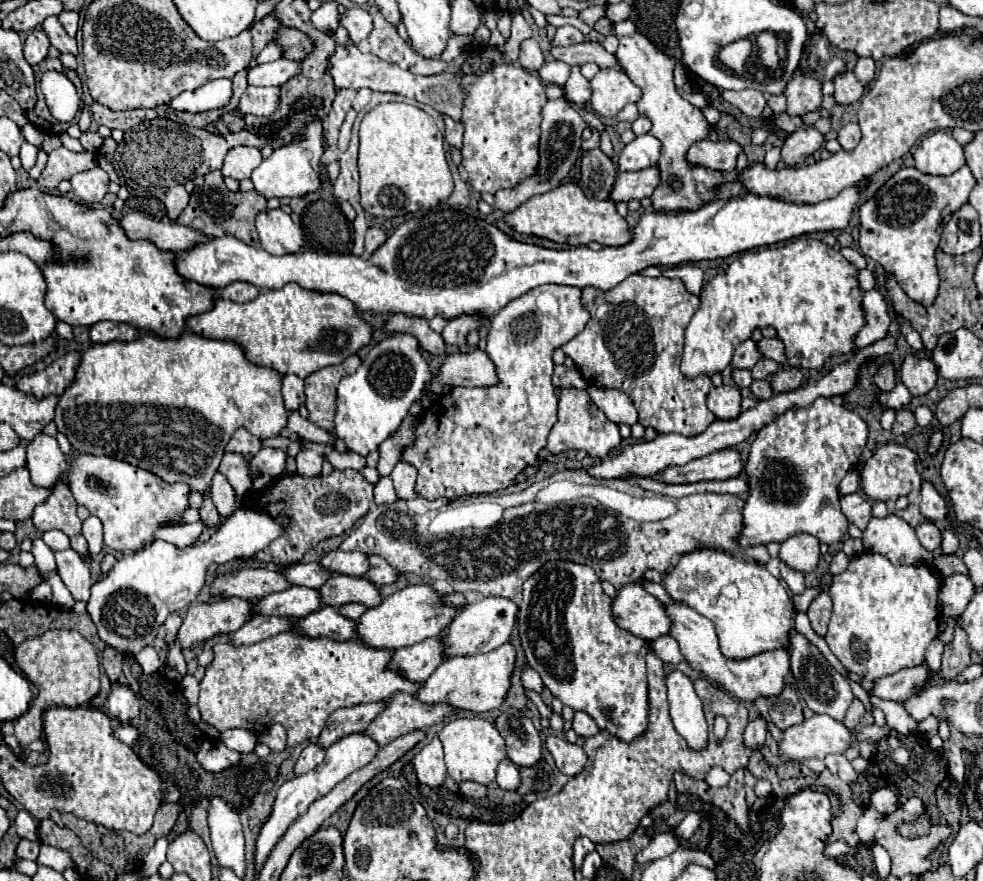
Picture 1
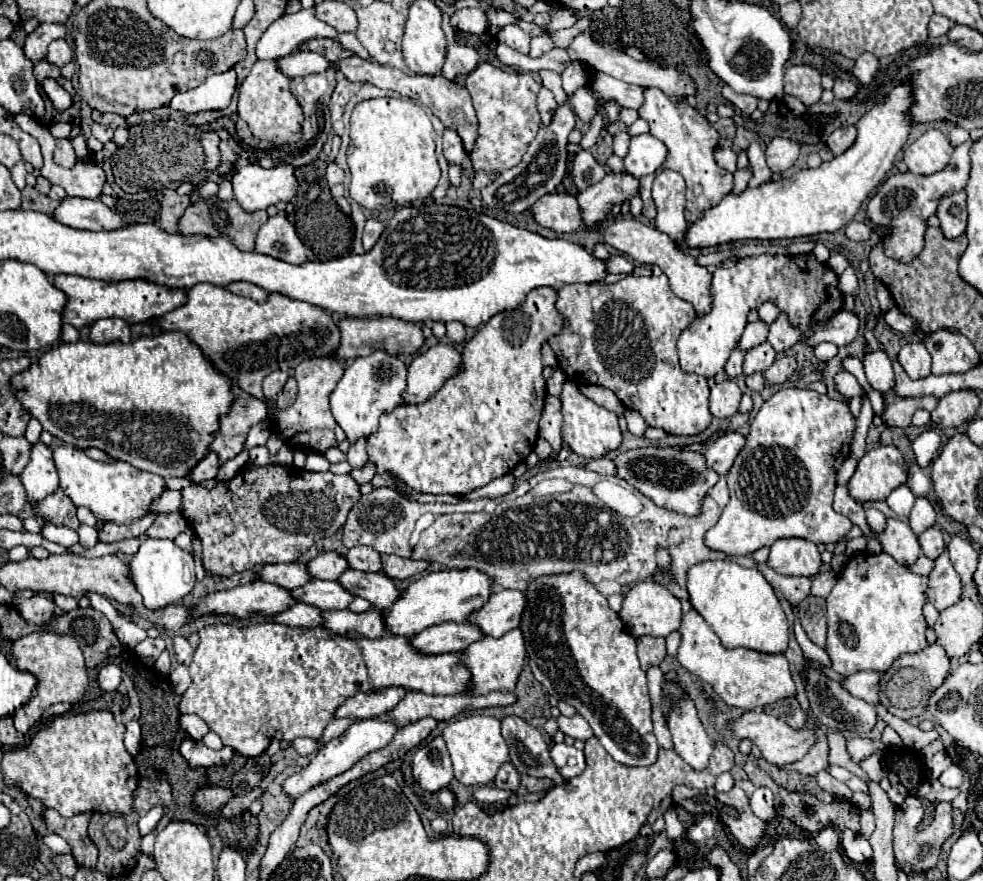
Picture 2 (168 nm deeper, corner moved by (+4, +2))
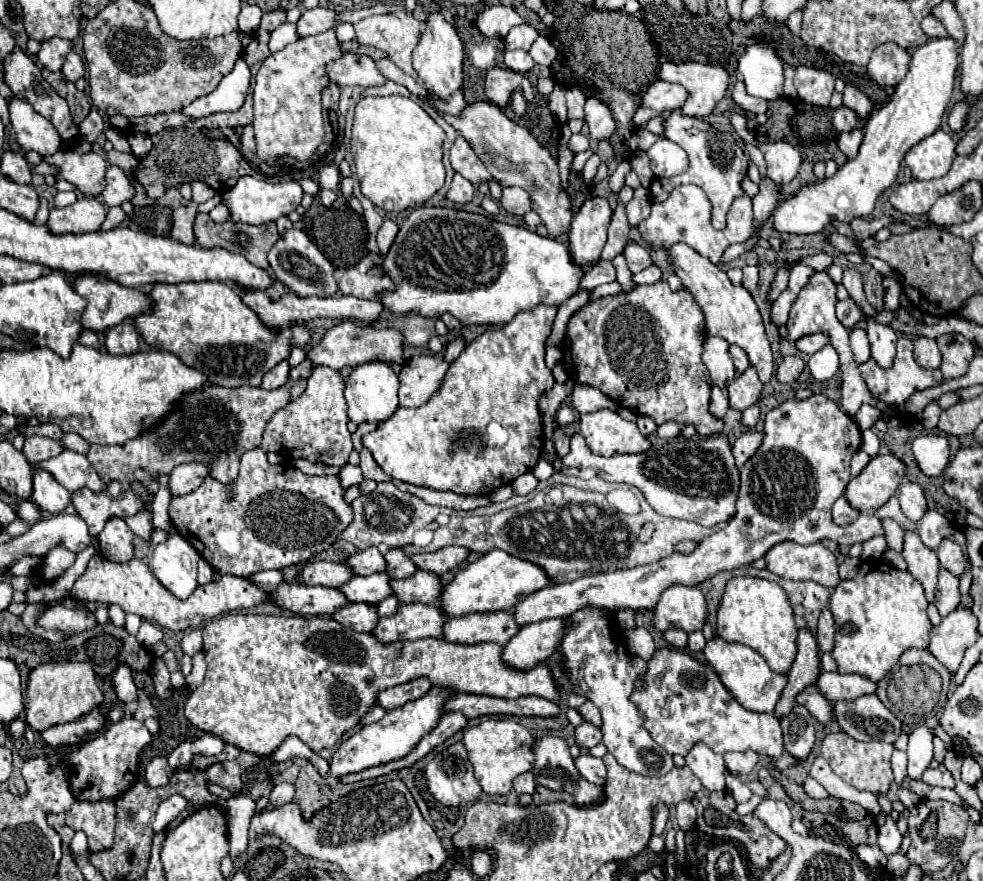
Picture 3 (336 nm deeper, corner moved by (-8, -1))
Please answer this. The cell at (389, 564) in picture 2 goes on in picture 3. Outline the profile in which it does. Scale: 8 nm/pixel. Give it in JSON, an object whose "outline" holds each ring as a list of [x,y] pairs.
{"outline":[[[444,547],[438,549],[434,553],[418,553],[418,555],[410,555],[412,563],[416,563],[418,569],[422,571],[432,571],[436,575],[442,575],[454,567],[458,567],[464,559],[468,557],[468,549],[464,547]]]}

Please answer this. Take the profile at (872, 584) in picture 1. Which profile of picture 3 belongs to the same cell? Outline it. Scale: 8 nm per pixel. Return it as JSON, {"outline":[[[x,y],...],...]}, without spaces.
{"outline":[[[880,559],[864,561],[858,575],[840,581],[830,597],[830,611],[836,621],[836,645],[832,657],[838,663],[838,671],[860,673],[872,681],[884,679],[904,651],[928,647],[932,623],[926,609],[928,601],[924,587],[920,587],[908,571],[900,571]]]}

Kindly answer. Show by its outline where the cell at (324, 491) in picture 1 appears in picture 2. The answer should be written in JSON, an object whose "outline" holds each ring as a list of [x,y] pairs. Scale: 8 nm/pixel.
{"outline":[[[246,464],[228,482],[214,488],[190,484],[182,492],[182,516],[202,542],[206,570],[232,576],[260,564],[296,562],[316,540],[332,536],[360,498],[358,484],[348,476],[308,472],[296,466]]]}

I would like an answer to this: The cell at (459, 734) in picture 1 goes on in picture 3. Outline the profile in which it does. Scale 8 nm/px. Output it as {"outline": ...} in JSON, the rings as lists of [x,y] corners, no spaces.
{"outline":[[[486,719],[480,725],[466,729],[462,743],[466,745],[468,761],[474,767],[478,783],[482,785],[484,793],[490,795],[506,795],[512,789],[512,779],[520,773],[530,771],[534,763],[532,755],[534,737],[528,729],[524,729],[512,719]]]}

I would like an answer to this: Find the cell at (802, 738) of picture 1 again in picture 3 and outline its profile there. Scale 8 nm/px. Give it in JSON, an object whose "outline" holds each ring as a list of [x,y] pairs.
{"outline":[[[658,649],[648,661],[646,683],[648,687],[644,691],[638,689],[632,701],[646,715],[644,727],[670,755],[686,755],[698,741],[704,741],[712,751],[722,755],[728,751],[752,749],[760,755],[778,759],[786,753],[784,733],[774,715],[744,709],[720,683],[712,667],[692,659],[680,649]]]}

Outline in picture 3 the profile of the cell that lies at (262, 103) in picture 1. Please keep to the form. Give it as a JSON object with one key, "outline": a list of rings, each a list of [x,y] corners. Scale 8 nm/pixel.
{"outline":[[[324,31],[290,43],[262,63],[254,85],[254,131],[260,159],[272,165],[284,155],[298,161],[312,157],[324,139],[320,91],[330,83],[324,65],[338,57],[342,51],[334,31]]]}

